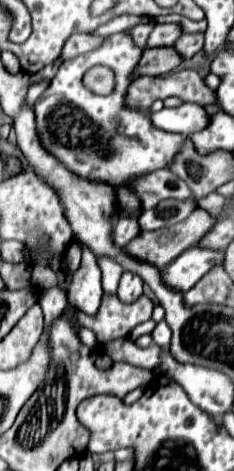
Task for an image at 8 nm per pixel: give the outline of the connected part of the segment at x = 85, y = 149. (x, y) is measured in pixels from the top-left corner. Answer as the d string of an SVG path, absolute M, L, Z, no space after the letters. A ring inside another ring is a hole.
M115 33L103 47L63 61L51 85L35 103L39 137L49 153L53 153L65 167L87 179L105 181L113 187L127 183L133 177L147 175L147 171L165 169L181 151L185 137L155 129L149 115L139 109L127 109L123 99L131 85L131 73L141 59L143 49L133 43L127 33ZM95 65L105 65L115 73L115 87L111 95L101 97L83 85L83 75ZM117 125L127 125L127 133L117 133Z

